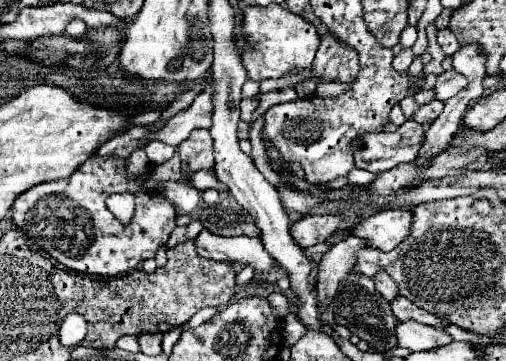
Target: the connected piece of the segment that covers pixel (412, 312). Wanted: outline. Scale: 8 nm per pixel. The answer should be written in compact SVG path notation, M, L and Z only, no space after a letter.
M395 296L391 300L391 310L393 310L395 318L399 318L399 320L415 320L415 322L421 322L421 324L427 324L427 326L435 326L435 328L443 328L445 326L441 322L441 318L435 318L435 314L419 310L413 302L409 302L403 296Z

